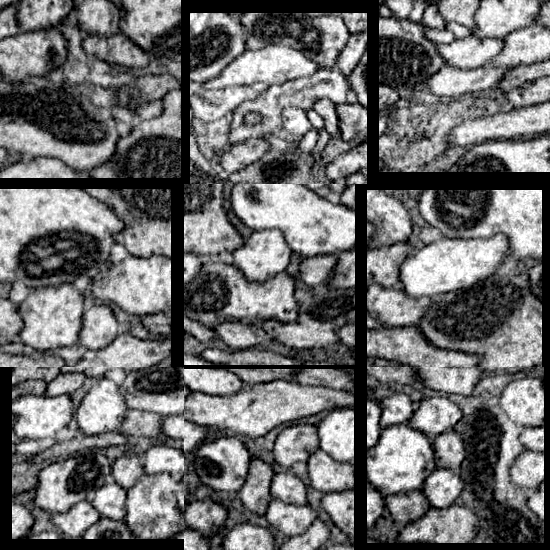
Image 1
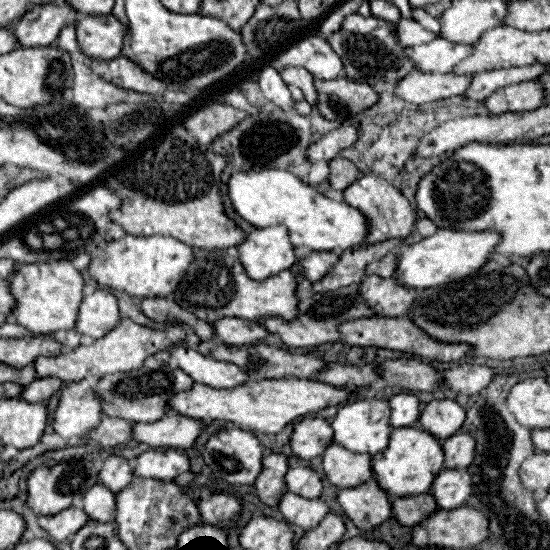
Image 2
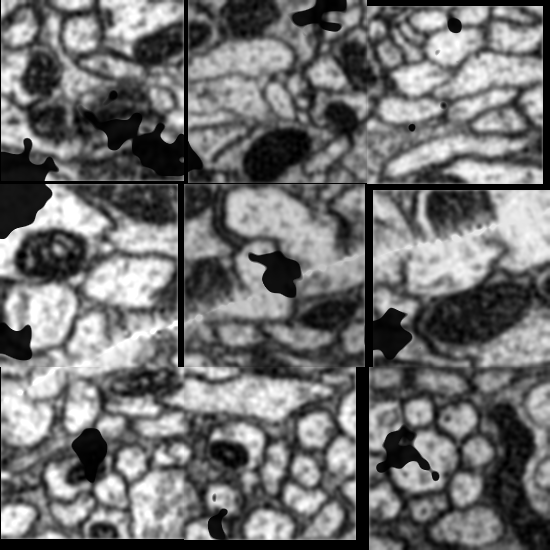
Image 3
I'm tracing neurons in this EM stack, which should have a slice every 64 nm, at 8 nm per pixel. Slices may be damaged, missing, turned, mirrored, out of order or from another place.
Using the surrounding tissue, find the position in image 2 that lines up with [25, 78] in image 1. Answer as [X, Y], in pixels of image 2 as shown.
[33, 92]

